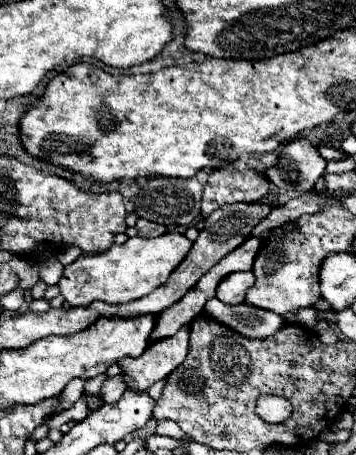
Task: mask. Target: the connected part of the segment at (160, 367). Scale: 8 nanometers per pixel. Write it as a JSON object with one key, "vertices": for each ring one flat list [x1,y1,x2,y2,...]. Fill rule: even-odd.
{"vertices":[[185,326,175,336,163,338,163,340,157,340,155,344,151,344,141,356,119,360,117,364,121,366,121,378,127,384,127,388,133,390,133,392,147,392,157,380,167,378,185,360,185,356,187,356,187,342,189,342,189,328]]}

